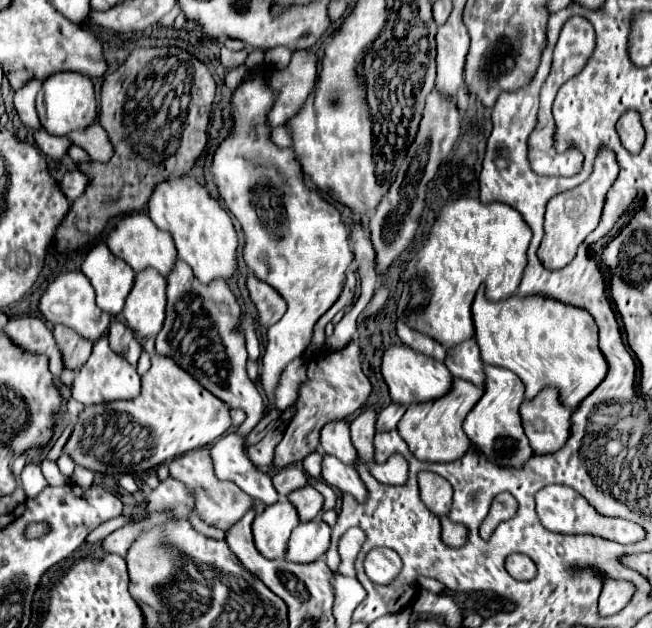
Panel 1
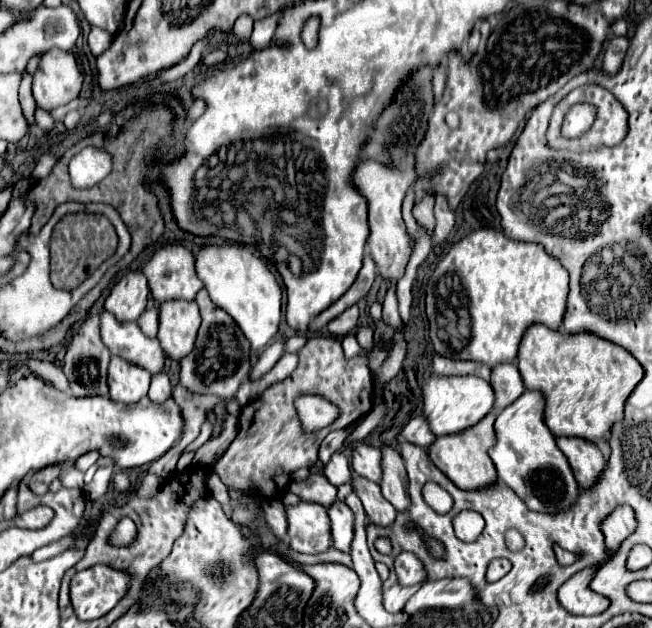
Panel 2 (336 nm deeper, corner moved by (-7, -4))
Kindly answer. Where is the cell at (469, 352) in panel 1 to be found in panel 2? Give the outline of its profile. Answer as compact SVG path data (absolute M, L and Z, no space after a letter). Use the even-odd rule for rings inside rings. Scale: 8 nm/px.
M498 363L498 367L492 369L490 385L494 387L494 393L496 393L496 403L494 403L496 411L502 411L504 407L508 407L524 391L522 377L514 363Z

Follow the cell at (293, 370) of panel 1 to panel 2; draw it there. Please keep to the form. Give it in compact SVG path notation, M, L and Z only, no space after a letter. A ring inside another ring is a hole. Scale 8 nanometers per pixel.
M354 305L354 307L350 307L350 311L344 311L336 319L332 319L326 329L334 337L342 337L342 335L348 335L350 331L356 329L356 321L358 321L358 307Z

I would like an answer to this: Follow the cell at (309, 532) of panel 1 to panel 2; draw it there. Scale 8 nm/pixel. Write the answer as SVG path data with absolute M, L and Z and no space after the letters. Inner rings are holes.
M332 503L328 507L330 515L330 533L332 533L332 547L338 551L348 553L350 543L352 543L352 525L354 525L354 515L348 509L346 503Z

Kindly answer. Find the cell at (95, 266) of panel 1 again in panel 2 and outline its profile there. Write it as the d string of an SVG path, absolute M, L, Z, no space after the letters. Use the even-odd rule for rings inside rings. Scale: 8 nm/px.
M128 271L106 297L104 309L114 313L118 321L136 321L146 309L148 283L140 271Z

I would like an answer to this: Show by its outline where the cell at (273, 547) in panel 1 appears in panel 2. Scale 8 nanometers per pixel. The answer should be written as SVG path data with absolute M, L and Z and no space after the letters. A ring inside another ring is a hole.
M318 503L286 505L290 547L298 553L322 553L330 545L330 519Z

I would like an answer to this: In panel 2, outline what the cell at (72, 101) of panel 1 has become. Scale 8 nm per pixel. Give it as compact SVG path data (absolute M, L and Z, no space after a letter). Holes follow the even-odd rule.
M50 49L42 55L40 65L34 73L34 99L44 111L54 111L62 105L74 101L82 91L84 75L78 69L76 57L72 53Z

